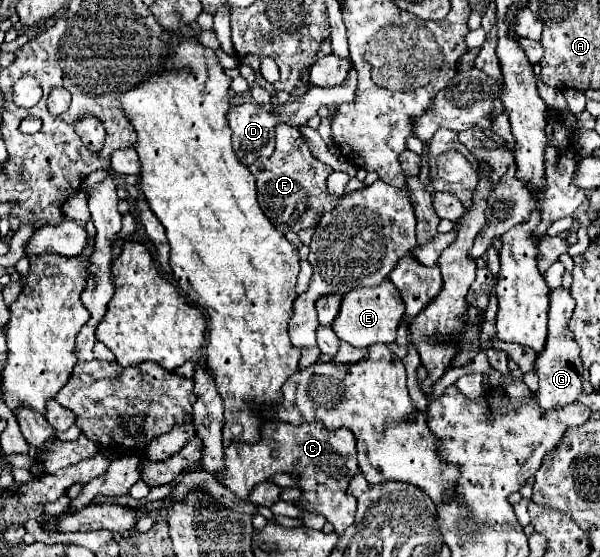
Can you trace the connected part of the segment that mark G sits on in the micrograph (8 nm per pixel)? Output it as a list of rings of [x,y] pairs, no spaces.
[[[558,288],[550,294],[550,310],[548,310],[548,342],[544,352],[536,358],[536,374],[540,378],[540,388],[536,398],[540,398],[540,406],[552,408],[558,404],[572,404],[582,392],[582,360],[580,348],[574,342],[572,332],[568,330],[568,318],[572,316],[574,302],[568,290]]]

